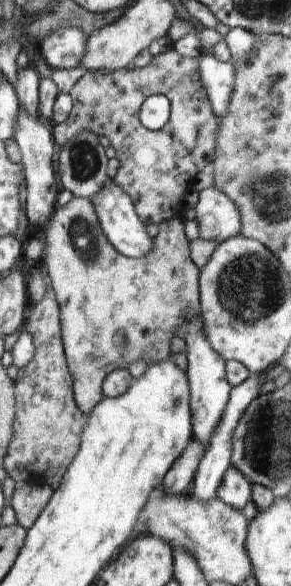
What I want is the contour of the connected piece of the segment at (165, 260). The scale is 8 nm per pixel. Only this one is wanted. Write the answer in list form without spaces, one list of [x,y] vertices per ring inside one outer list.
[[[72,198],[65,206],[57,206],[46,227],[46,244],[43,251],[43,261],[47,265],[47,271],[51,278],[50,286],[56,295],[57,303],[60,307],[60,324],[62,329],[62,342],[66,357],[66,362],[73,378],[73,393],[77,407],[88,416],[93,408],[102,398],[102,383],[108,373],[112,371],[128,368],[133,362],[144,361],[149,364],[160,364],[170,359],[172,356],[169,344],[171,338],[176,335],[177,327],[182,328],[187,323],[190,316],[200,317],[200,291],[198,277],[200,269],[193,263],[189,257],[190,240],[185,236],[184,221],[181,219],[169,219],[161,222],[159,231],[152,241],[152,250],[146,256],[138,258],[128,258],[121,255],[105,237],[101,229],[97,215],[90,198]]]

